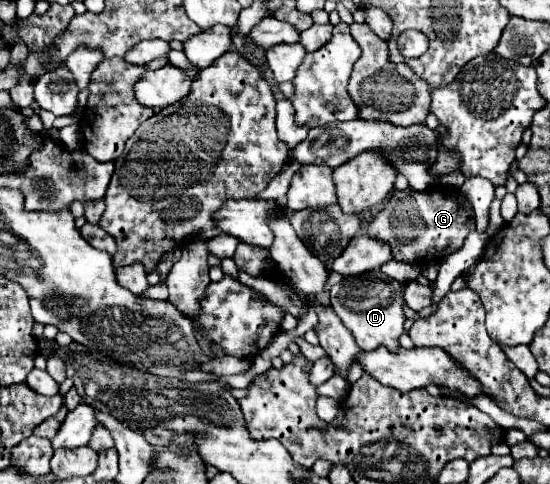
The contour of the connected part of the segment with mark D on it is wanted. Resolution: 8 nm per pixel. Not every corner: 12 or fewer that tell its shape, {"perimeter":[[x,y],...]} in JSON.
{"perimeter":[[381,271],[331,287],[361,351],[399,349],[401,283]]}

